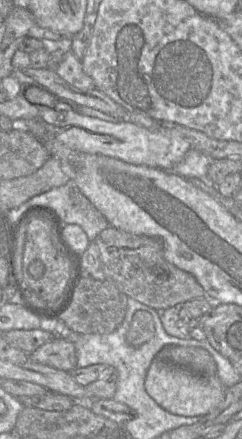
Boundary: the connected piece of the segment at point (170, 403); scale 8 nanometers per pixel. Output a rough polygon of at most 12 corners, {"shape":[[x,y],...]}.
{"shape":[[155,358],[148,395],[179,416],[205,416],[224,399],[205,378]]}

